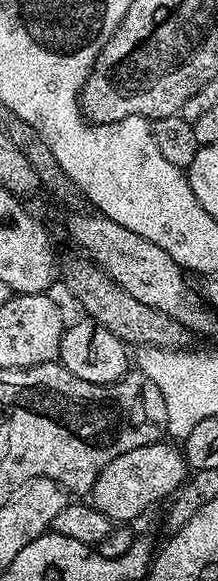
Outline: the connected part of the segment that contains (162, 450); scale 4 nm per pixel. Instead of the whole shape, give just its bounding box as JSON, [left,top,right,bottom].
[90,441,190,522]

